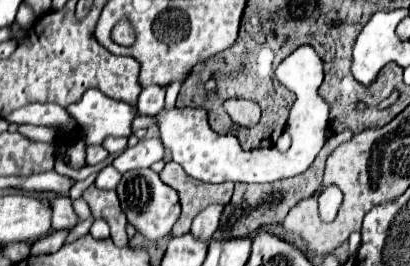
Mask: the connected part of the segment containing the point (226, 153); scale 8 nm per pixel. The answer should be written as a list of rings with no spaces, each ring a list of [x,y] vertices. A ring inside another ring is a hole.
[[[299,46],[293,50],[275,70],[277,80],[297,94],[290,110],[286,130],[291,136],[291,148],[283,154],[275,148],[257,148],[245,152],[233,134],[217,134],[207,122],[207,112],[201,108],[173,108],[159,112],[159,130],[165,148],[173,152],[173,160],[179,162],[189,176],[201,182],[275,182],[281,178],[297,176],[313,164],[317,152],[325,144],[325,128],[328,127],[330,106],[317,94],[319,88],[319,56],[311,46]]]

